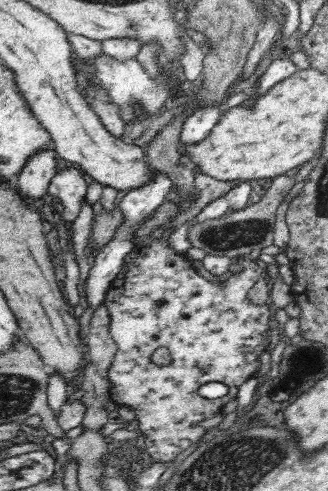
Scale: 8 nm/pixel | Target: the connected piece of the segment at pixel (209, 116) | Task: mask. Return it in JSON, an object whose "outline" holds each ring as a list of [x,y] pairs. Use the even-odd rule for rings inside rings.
{"outline":[[[226,94],[220,104],[212,104],[212,106],[198,108],[196,112],[192,112],[192,114],[186,118],[186,122],[182,124],[181,142],[183,142],[183,144],[198,144],[198,142],[202,142],[202,140],[210,134],[210,131],[214,128],[214,124],[216,124],[222,116],[218,112],[218,107],[228,99],[229,94]]]}

